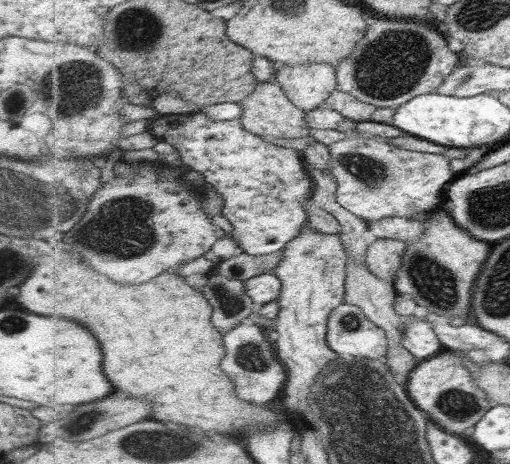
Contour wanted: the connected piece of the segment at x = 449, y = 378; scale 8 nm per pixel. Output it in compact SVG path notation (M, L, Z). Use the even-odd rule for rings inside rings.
M444 349L436 356L421 361L411 371L406 388L413 402L432 417L433 424L450 433L464 433L492 408L488 394L479 388L472 366L460 351Z

